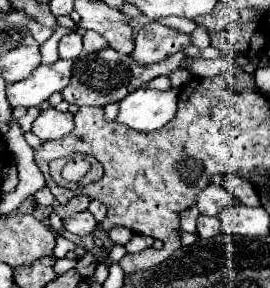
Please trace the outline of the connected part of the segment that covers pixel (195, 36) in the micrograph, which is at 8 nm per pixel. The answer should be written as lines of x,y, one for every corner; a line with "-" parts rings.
197,26
191,34
191,43
201,49
210,46
211,41
205,27

